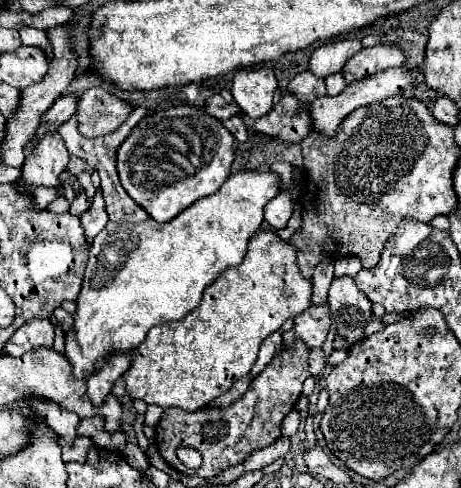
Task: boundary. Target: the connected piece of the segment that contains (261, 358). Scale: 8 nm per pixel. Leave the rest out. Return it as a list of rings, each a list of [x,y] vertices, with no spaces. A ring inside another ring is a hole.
[[[281,330],[269,334],[269,336],[263,340],[263,344],[261,344],[261,350],[259,350],[259,356],[257,356],[257,362],[255,362],[253,370],[251,370],[251,374],[257,376],[257,374],[259,374],[259,372],[261,372],[261,370],[271,362],[271,358],[275,356],[275,352],[281,350],[281,346],[283,346]]]

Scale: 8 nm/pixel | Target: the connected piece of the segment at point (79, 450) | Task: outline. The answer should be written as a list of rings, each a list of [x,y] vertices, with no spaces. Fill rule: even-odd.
[[[75,438],[73,444],[65,444],[65,440],[57,440],[63,450],[63,462],[83,462],[87,458],[93,442],[89,438]]]

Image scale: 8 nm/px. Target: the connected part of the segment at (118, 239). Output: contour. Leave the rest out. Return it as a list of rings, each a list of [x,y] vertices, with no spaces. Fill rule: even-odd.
[[[241,170],[229,176],[225,184],[207,198],[197,200],[177,218],[159,224],[155,220],[145,222],[107,222],[103,232],[95,236],[89,250],[89,262],[85,268],[83,288],[77,298],[75,326],[65,336],[67,360],[73,366],[75,378],[87,378],[93,372],[97,358],[105,358],[111,352],[127,352],[139,346],[147,332],[165,322],[181,320],[193,308],[199,306],[201,294],[209,282],[213,282],[227,266],[239,266],[245,258],[249,238],[261,228],[263,206],[279,192],[279,176],[275,172],[251,172]]]

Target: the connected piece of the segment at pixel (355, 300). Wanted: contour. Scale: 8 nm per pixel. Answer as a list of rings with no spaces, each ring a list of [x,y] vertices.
[[[341,276],[331,282],[329,310],[337,324],[337,334],[347,342],[347,346],[365,338],[365,326],[373,320],[373,312],[371,302],[355,286],[353,278]]]

